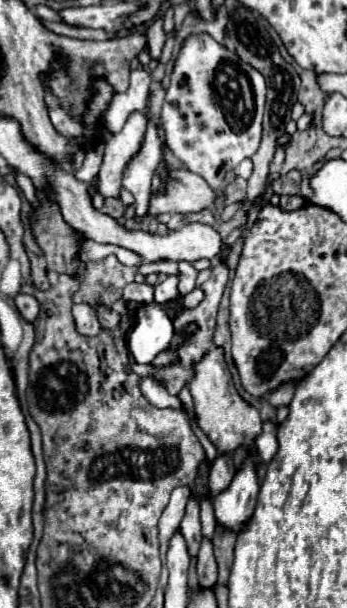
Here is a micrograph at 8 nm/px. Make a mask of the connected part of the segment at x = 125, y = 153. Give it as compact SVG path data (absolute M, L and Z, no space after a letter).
M134 112L122 132L114 134L104 148L104 160L98 172L96 186L88 188L88 194L94 196L100 192L104 198L118 198L122 188L122 172L124 166L132 160L132 156L138 152L146 132L146 116L140 112Z

